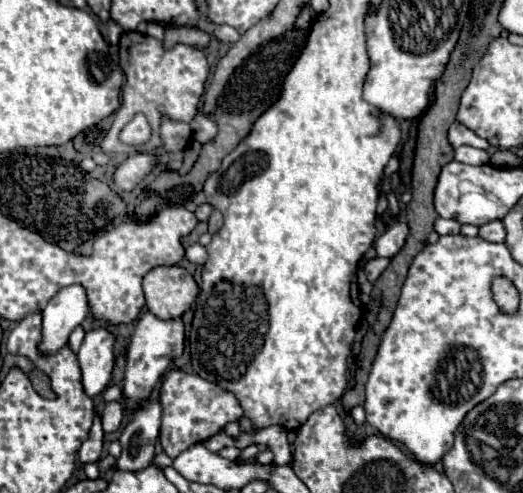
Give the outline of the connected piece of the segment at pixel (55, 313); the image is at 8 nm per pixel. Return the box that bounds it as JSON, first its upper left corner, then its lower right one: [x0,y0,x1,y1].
[43,284,89,354]

